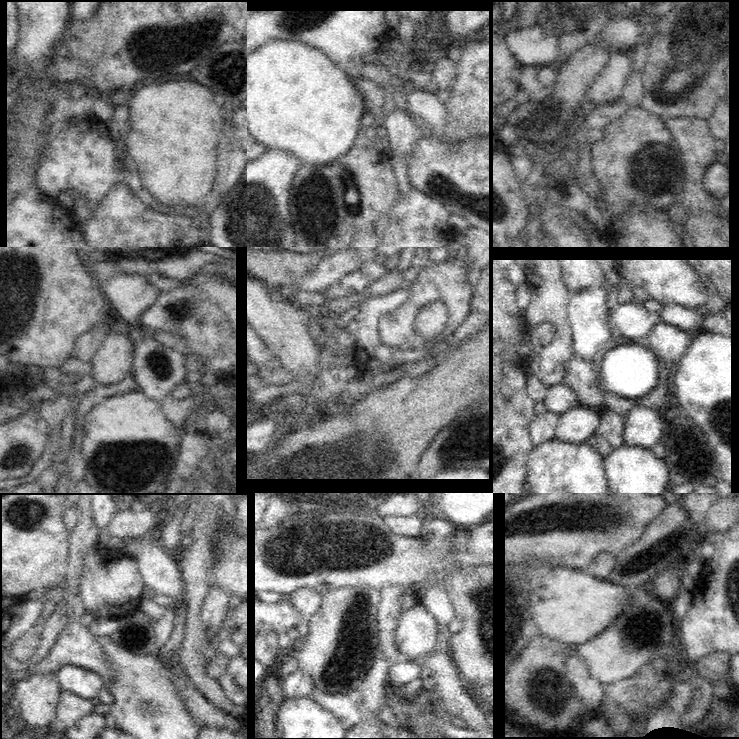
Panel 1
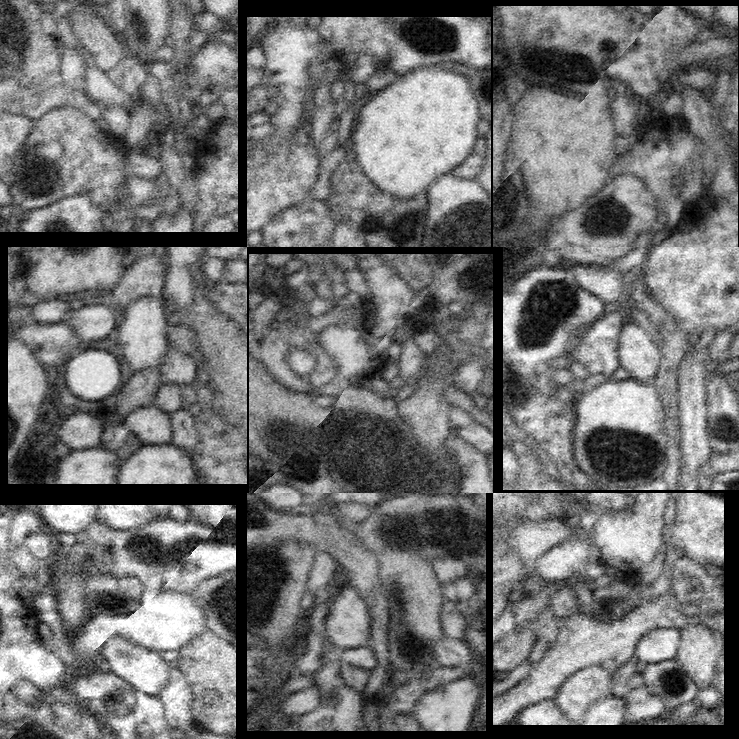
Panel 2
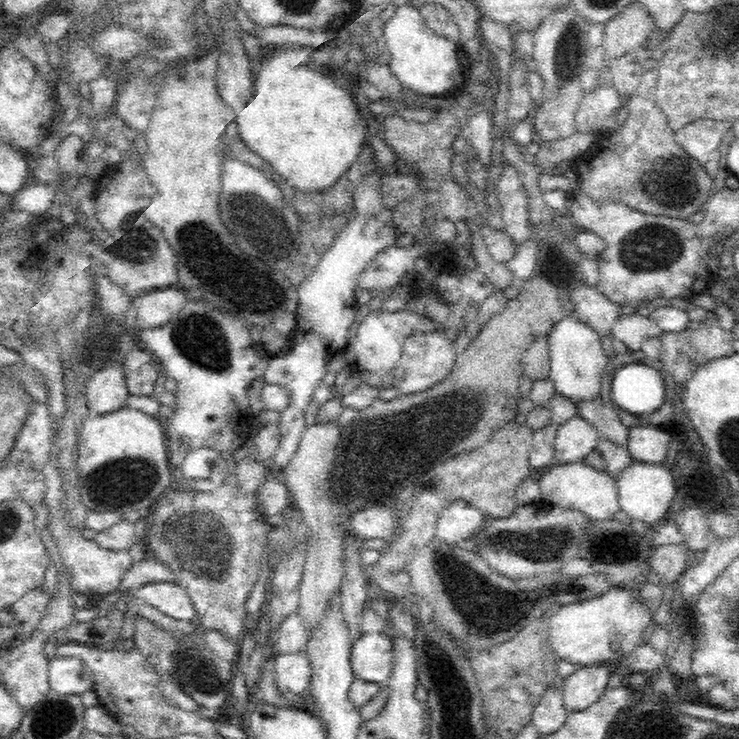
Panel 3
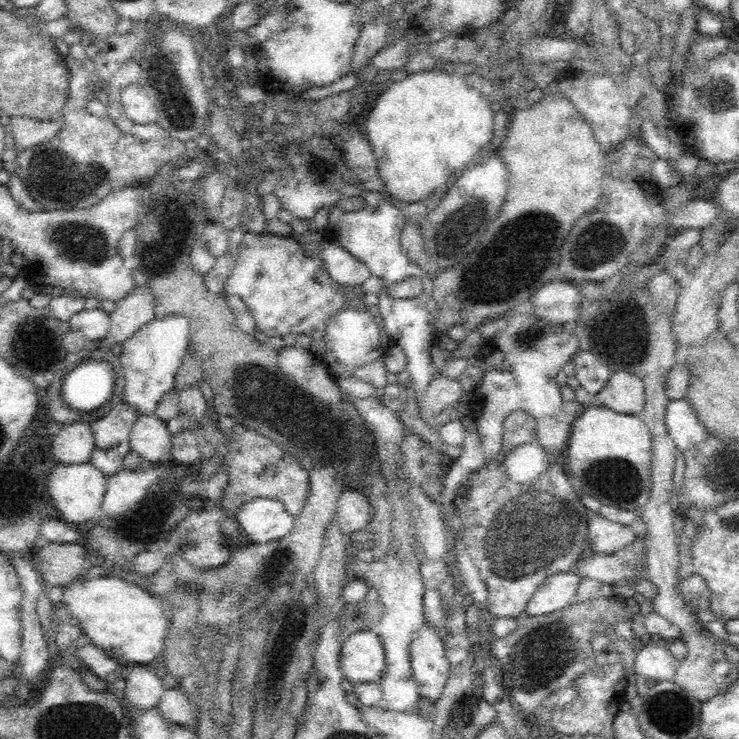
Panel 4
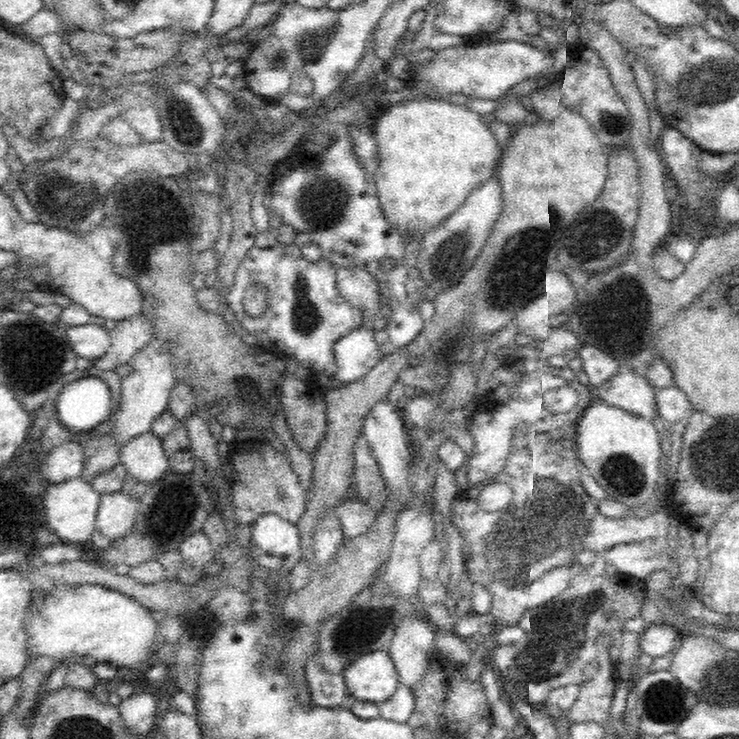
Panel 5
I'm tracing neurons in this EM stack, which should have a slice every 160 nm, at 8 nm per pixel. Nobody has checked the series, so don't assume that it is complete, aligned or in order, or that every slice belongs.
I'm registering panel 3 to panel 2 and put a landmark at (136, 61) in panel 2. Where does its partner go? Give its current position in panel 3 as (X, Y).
(573, 73)

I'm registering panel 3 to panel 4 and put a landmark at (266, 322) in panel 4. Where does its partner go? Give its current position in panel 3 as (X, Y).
(462, 330)

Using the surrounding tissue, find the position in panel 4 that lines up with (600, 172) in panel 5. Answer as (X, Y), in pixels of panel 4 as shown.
(599, 184)

